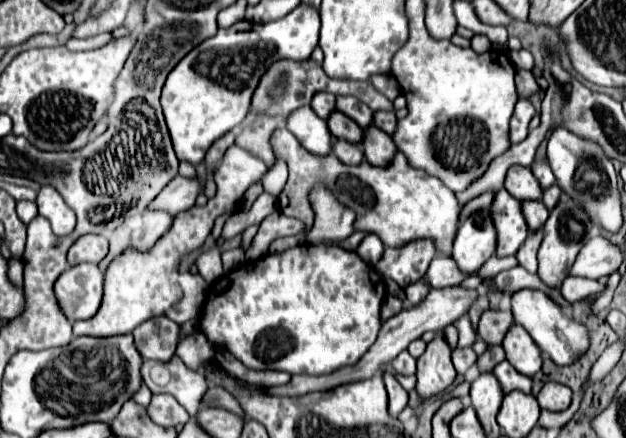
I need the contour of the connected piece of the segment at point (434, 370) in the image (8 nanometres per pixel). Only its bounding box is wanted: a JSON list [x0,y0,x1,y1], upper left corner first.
[417,330,457,398]

